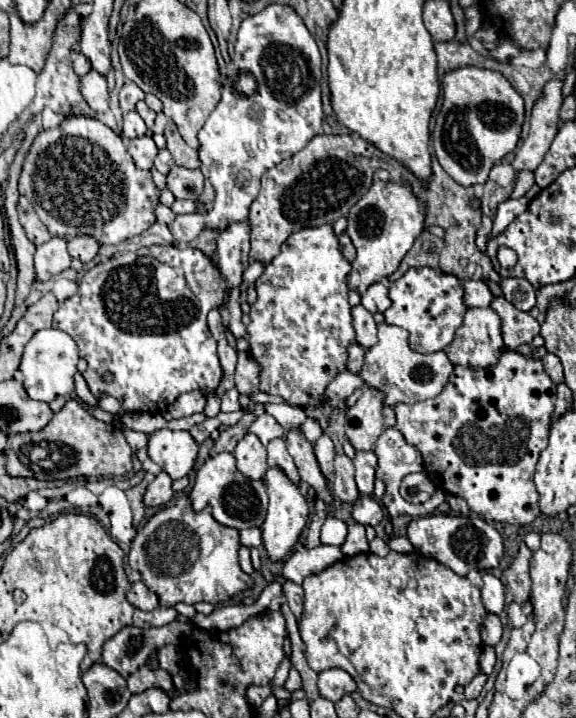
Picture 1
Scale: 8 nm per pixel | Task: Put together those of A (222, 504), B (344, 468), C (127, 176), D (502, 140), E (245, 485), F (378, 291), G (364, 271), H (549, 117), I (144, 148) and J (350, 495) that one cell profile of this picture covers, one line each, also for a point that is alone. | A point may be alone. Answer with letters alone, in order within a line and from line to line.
A E
B J
C
D
F
G
H
I

